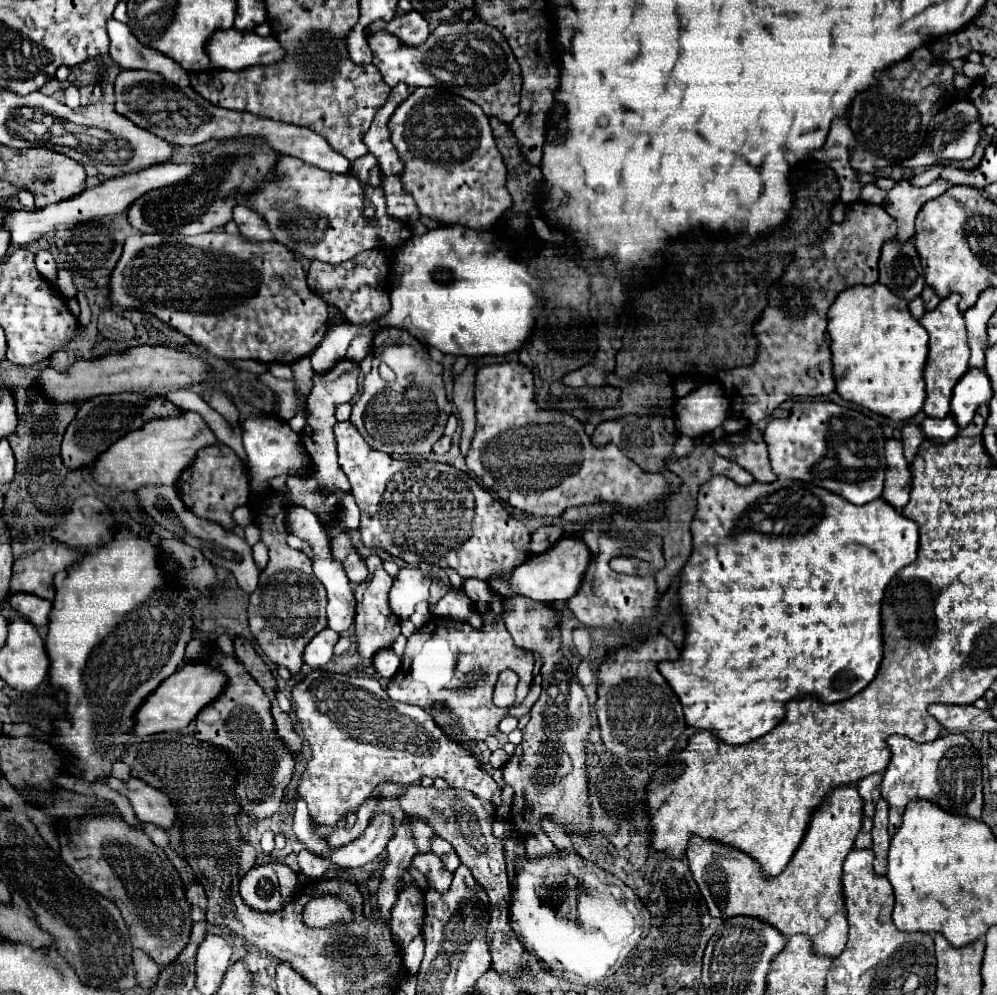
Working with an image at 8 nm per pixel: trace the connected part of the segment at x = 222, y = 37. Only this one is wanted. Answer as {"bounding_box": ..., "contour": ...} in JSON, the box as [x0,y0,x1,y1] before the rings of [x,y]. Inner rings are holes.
{"bounding_box":[205,31,283,71],"contour":[[[215,31],[205,45],[211,67],[227,71],[243,71],[251,65],[269,65],[283,57],[275,37],[259,37],[253,31]]]}

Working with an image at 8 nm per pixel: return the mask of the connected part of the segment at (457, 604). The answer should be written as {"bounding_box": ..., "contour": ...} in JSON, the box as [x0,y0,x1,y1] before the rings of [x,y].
{"bounding_box":[431,589,483,631],"contour":[[[451,589],[433,609],[431,615],[437,617],[449,617],[449,619],[459,619],[459,621],[467,621],[473,629],[483,631],[483,619],[481,613],[477,611],[475,603],[461,591],[461,589]]]}

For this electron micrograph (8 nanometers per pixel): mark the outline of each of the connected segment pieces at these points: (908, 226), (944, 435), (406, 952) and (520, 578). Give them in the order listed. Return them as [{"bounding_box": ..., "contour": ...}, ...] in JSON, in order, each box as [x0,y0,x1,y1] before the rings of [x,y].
[{"bounding_box":[883,179,947,245],"contour":[[[935,179],[927,187],[913,187],[907,181],[899,181],[891,191],[887,191],[883,207],[897,221],[895,239],[899,241],[899,245],[913,237],[913,233],[915,233],[913,223],[915,223],[919,209],[927,201],[943,195],[945,191],[947,191],[947,181],[943,181],[943,179]]]},{"bounding_box":[921,417,959,443],"contour":[[[925,417],[923,423],[921,423],[921,431],[925,435],[925,439],[933,441],[933,443],[947,443],[951,441],[959,427],[957,423],[953,421],[953,417],[945,417],[945,419],[931,419],[931,417]]]},{"bounding_box":[403,937,425,975],"contour":[[[415,937],[405,949],[403,949],[403,963],[409,971],[409,975],[415,975],[419,971],[419,965],[423,961],[423,949],[425,949],[425,943],[423,943],[423,937]]]},{"bounding_box":[487,537,591,603],"contour":[[[565,537],[551,551],[545,551],[543,555],[533,555],[527,561],[521,563],[521,567],[515,567],[509,573],[495,575],[487,583],[489,587],[503,595],[503,597],[529,597],[541,603],[555,603],[555,601],[567,601],[571,599],[583,581],[585,569],[589,567],[591,551],[587,551],[587,545],[575,537]]]}]

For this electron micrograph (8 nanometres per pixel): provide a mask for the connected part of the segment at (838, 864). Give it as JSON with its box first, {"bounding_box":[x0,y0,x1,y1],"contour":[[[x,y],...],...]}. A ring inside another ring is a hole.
{"bounding_box":[687,785,863,957],"contour":[[[843,785],[829,793],[827,801],[821,805],[821,811],[815,811],[815,817],[809,823],[809,829],[803,837],[803,843],[795,851],[793,859],[787,863],[787,867],[777,877],[763,877],[759,865],[745,853],[715,843],[705,841],[699,837],[693,837],[689,843],[687,859],[689,869],[693,873],[695,883],[699,885],[699,891],[707,903],[707,909],[713,917],[737,917],[737,915],[749,915],[757,917],[769,925],[773,925],[779,933],[785,937],[803,933],[813,941],[813,953],[825,955],[825,957],[837,957],[843,947],[847,945],[847,915],[843,911],[843,895],[839,895],[839,871],[843,867],[843,861],[847,853],[853,849],[855,835],[859,833],[863,819],[863,799],[857,793],[855,785]]]}

